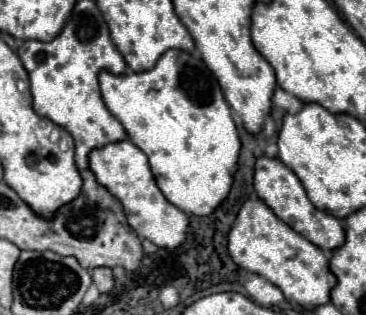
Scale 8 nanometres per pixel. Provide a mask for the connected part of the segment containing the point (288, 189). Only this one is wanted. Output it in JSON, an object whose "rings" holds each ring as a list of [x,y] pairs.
{"rings":[[[258,157],[256,159],[256,167],[254,167],[254,189],[258,193],[258,197],[284,221],[288,223],[294,231],[298,231],[302,237],[306,237],[310,243],[314,243],[316,247],[324,249],[324,251],[332,251],[336,247],[340,247],[344,243],[344,225],[338,217],[320,211],[312,205],[312,201],[308,199],[300,179],[276,157]]]}

